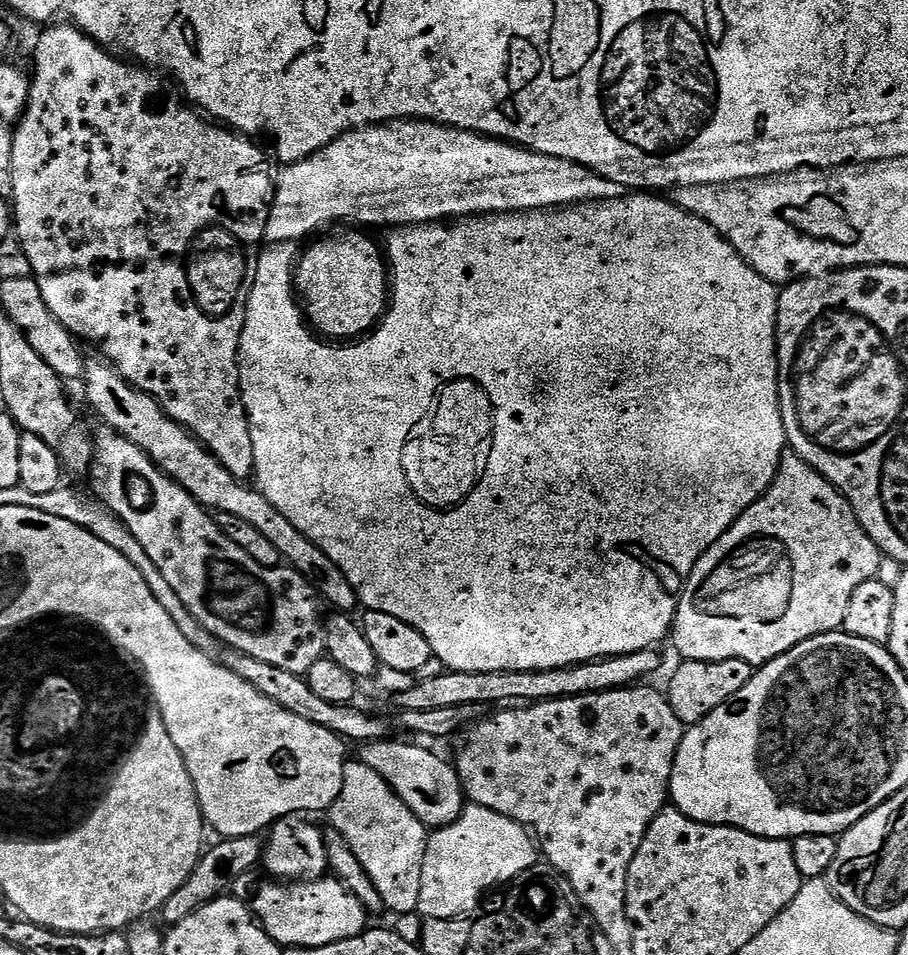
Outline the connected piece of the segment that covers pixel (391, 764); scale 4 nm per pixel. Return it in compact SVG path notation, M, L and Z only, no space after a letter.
M392 739L373 740L370 744L359 745L358 758L366 766L370 766L370 770L382 774L394 794L398 794L398 798L402 798L402 802L406 802L406 806L414 810L425 828L435 830L450 826L466 807L464 787L460 784L460 775L455 767L428 748Z

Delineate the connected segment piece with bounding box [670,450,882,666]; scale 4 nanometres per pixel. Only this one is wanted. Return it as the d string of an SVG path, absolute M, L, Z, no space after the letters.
M785 450L780 459L780 469L776 472L774 482L743 514L702 554L700 561L694 566L690 578L684 584L680 594L680 605L676 608L676 617L672 623L670 641L676 647L676 652L684 660L741 660L753 666L768 664L774 658L786 654L794 646L806 642L815 636L827 632L839 632L843 629L846 618L846 606L850 606L850 594L862 586L862 582L877 579L879 562L882 557L879 546L866 534L866 530L858 522L850 502L822 474L818 474L797 452Z

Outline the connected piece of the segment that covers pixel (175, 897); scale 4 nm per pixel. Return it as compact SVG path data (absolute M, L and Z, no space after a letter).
M259 835L229 836L216 843L220 844L214 845L213 848L211 845L201 855L200 860L190 874L190 878L186 878L186 882L182 882L182 886L178 886L178 890L174 890L174 894L170 894L170 898L166 898L162 909L165 925L171 926L182 922L190 914L198 911L204 904L209 904L211 900L220 899L229 891L228 887L231 886L232 880L246 875L255 864L257 867L261 863L265 841Z

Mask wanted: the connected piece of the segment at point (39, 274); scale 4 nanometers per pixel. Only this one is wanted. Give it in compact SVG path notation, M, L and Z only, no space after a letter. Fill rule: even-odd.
M60 22L45 27L41 32L44 33L37 38L36 49L32 52L28 105L24 117L14 125L10 154L10 203L14 217L14 236L30 262L38 290L42 290L46 306L64 328L81 341L100 344L99 355L105 361L114 362L116 371L127 384L133 384L139 392L153 396L167 416L196 437L236 480L247 481L255 473L256 467L254 442L250 438L248 416L244 413L244 399L240 393L240 329L244 326L244 320L232 316L232 320L224 320L224 324L212 324L212 320L204 320L196 308L184 308L184 300L188 300L188 284L184 284L184 272L180 272L180 252L184 252L184 240L188 240L188 236L192 236L200 224L208 224L208 220L220 220L220 224L228 224L228 228L239 233L244 240L254 242L257 246L264 244L264 231L268 225L266 206L271 205L274 195L273 157L269 153L268 157L256 145L255 139L233 132L183 103L180 105L170 93L164 92L165 77L159 71L117 58L71 23ZM56 280L60 280L60 300L56 300Z

